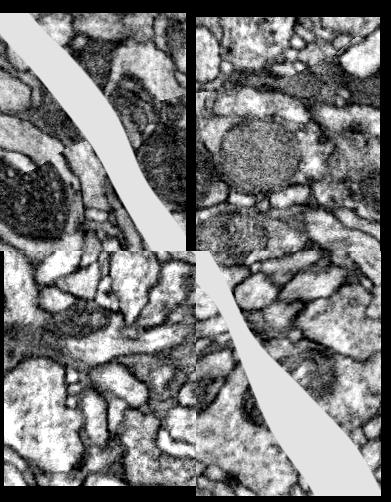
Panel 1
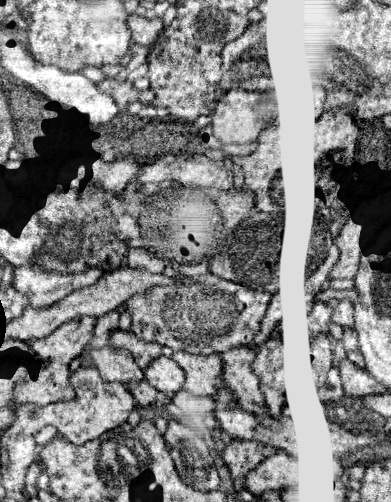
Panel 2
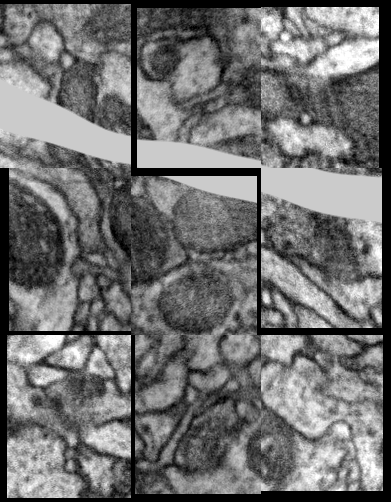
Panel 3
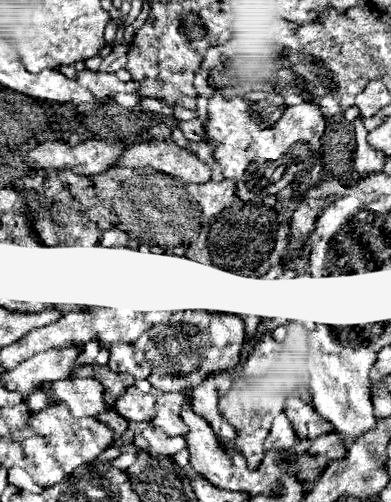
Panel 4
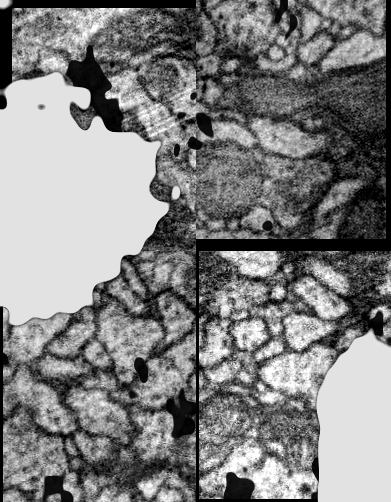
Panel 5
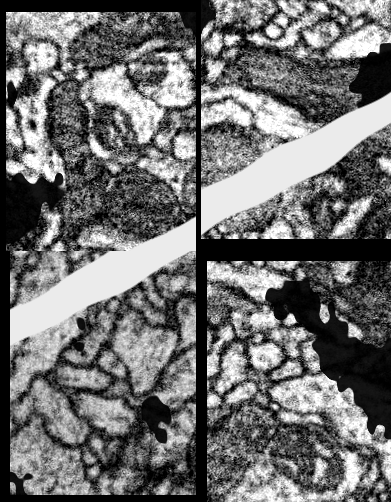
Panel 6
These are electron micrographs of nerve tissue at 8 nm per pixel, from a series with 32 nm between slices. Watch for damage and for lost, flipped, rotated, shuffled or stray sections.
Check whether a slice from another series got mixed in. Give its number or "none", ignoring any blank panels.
none

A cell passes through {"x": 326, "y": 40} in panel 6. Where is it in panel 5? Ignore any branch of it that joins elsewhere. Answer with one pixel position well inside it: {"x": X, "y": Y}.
{"x": 311, "y": 52}

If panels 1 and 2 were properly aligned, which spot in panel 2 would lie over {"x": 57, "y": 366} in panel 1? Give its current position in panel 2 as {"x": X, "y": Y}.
{"x": 375, "y": 466}

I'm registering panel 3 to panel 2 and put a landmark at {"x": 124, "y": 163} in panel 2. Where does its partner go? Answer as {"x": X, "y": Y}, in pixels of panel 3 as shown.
{"x": 287, "y": 123}

